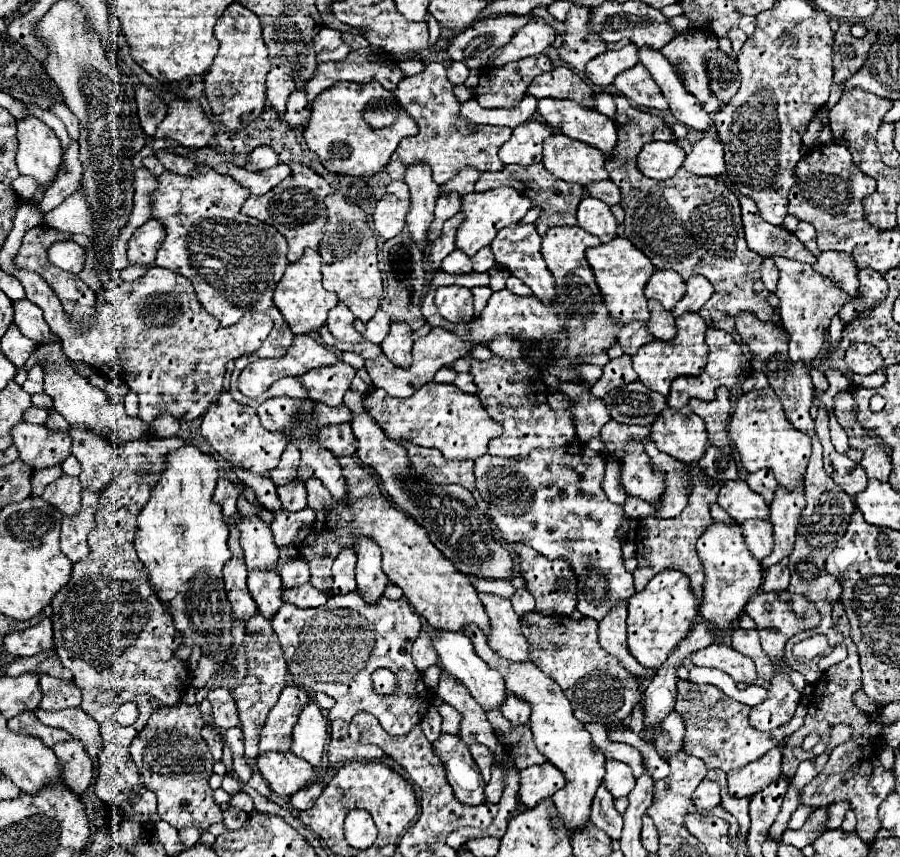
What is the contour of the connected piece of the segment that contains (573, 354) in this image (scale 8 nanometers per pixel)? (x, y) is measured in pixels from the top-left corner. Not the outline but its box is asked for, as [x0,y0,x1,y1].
[469,226,621,372]

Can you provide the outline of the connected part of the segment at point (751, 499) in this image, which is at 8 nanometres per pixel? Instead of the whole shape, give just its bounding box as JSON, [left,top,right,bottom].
[717,480,769,522]

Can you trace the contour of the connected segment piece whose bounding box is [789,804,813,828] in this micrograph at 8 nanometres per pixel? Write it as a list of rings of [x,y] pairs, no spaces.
[[[799,806],[797,810],[795,810],[795,814],[791,816],[791,820],[789,820],[789,828],[801,828],[803,826],[803,822],[807,820],[807,816],[813,812],[813,808],[811,806]]]

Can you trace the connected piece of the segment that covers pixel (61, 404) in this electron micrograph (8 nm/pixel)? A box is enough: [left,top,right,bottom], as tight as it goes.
[25,334,149,442]

